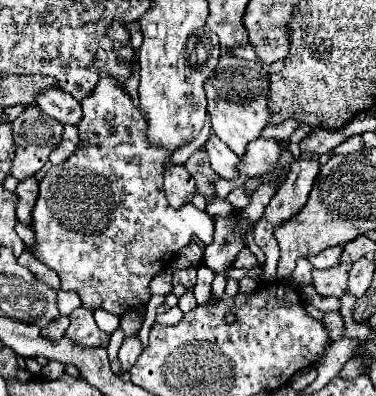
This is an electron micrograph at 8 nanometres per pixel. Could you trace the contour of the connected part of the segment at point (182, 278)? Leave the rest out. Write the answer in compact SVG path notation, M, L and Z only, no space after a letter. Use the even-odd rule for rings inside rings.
M198 266L192 267L187 270L179 270L173 273L172 284L183 284L187 288L192 288L195 285L197 278Z

